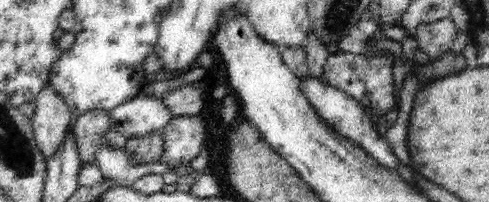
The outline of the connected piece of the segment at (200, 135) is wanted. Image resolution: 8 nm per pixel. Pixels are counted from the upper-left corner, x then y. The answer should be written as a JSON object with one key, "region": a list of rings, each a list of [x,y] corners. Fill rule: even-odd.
{"region":[[[199,114],[172,118],[161,129],[163,152],[159,162],[169,168],[190,165],[201,152],[208,129]]]}

